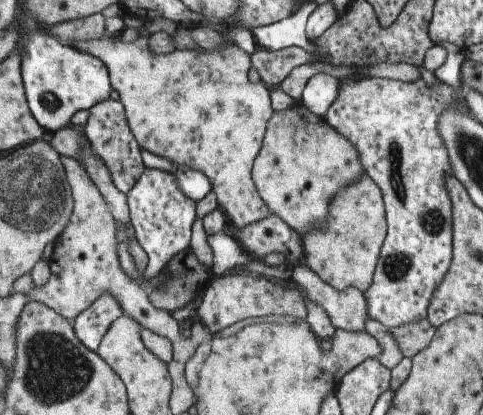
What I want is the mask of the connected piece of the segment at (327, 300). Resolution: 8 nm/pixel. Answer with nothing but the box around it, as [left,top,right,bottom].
[291,262,369,331]

